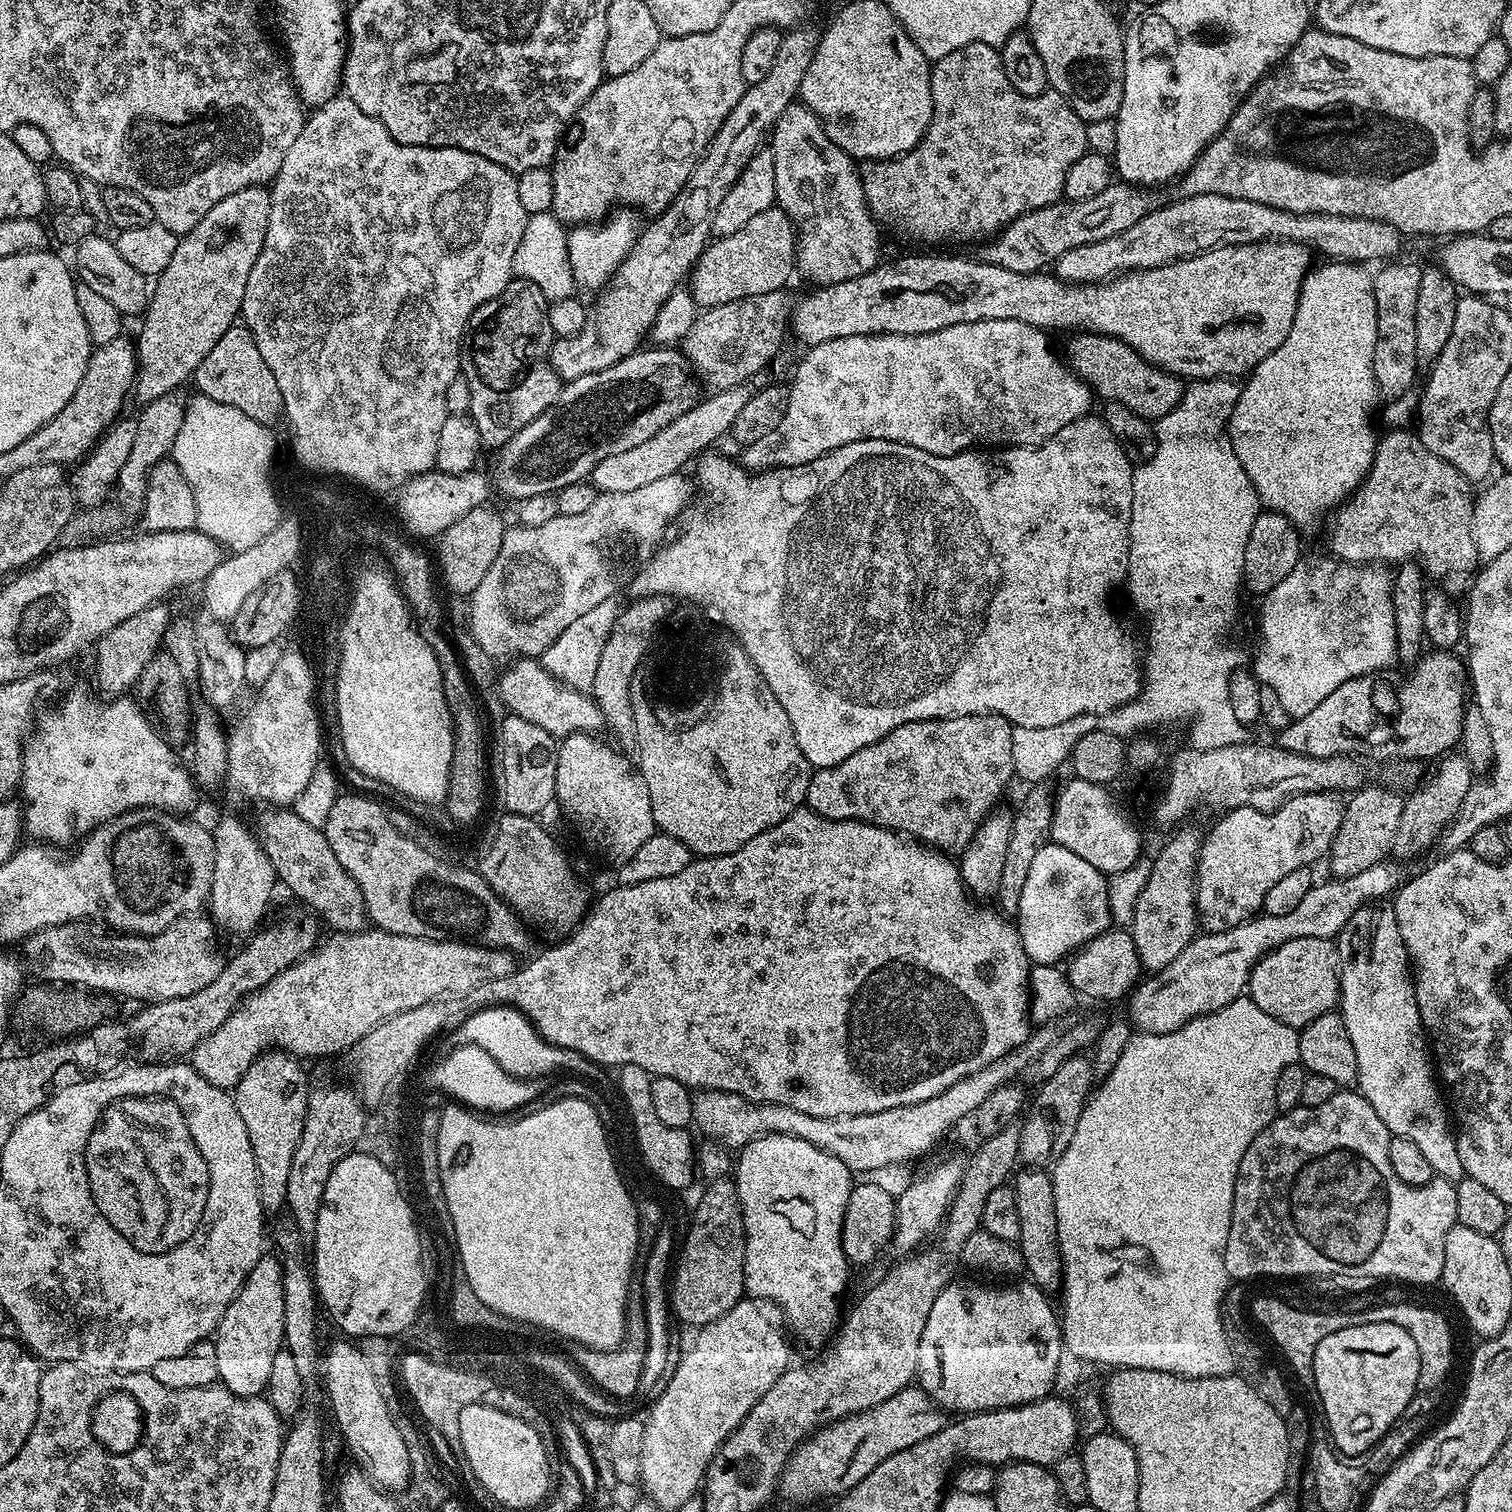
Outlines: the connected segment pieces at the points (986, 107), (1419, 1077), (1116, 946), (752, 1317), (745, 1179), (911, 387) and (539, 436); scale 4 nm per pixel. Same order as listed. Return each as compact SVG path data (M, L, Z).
M982 42L967 44L958 50L954 50L950 54L946 54L940 60L935 61L935 63L931 65L931 70L932 77L930 78L930 98L932 99L932 121L928 123L928 130L924 133L922 139L920 139L920 143L917 144L916 147L911 148L911 150L906 154L894 157L893 160L870 160L860 168L860 181L864 184L864 197L868 203L869 210L871 210L877 221L879 221L885 229L893 228L898 235L905 236L908 240L917 240L920 244L964 244L967 240L980 240L979 242L987 241L989 238L995 237L996 233L1003 230L1004 227L1010 222L1017 220L1022 214L1033 212L1039 208L1045 208L1046 206L1057 203L1057 201L1063 197L1066 174L1070 174L1070 166L1074 166L1074 162L1078 162L1078 158L1082 158L1082 154L1089 151L1089 146L1086 142L1086 130L1088 129L1088 125L1085 120L1083 120L1083 118L1081 118L1081 116L1079 116L1078 113L1076 113L1072 107L1068 105L1066 98L1062 98L1062 94L1058 94L1057 92L1053 92L1051 90L1044 92L1040 96L1023 96L1022 94L1018 94L1018 90L1014 90L1014 86L1010 86L1010 82L1006 78L1006 70L1002 70L1002 62L1000 61L999 51L997 51L993 45L983 44Z
M1373 902L1364 904L1357 909L1356 913L1346 922L1346 926L1342 929L1338 937L1338 967L1340 969L1340 1003L1338 1005L1338 1011L1344 1020L1346 1034L1350 1034L1350 1042L1354 1042L1354 1054L1358 1054L1358 1074L1356 1078L1360 1095L1367 1098L1370 1106L1374 1106L1374 1114L1378 1114L1378 1118L1382 1118L1382 1122L1388 1127L1389 1133L1391 1133L1392 1136L1406 1138L1406 1142L1414 1142L1414 1146L1418 1146L1418 1150L1422 1150L1422 1155L1428 1159L1433 1173L1435 1173L1439 1179L1453 1182L1465 1179L1462 1158L1458 1158L1458 1150L1456 1149L1454 1128L1450 1123L1450 1112L1446 1107L1446 1100L1442 1095L1442 1088L1438 1083L1437 1073L1434 1071L1434 1060L1430 1055L1430 1044L1426 1039L1426 1029L1420 1021L1420 1011L1418 1010L1418 1002L1416 1001L1416 985L1414 983L1413 973L1410 971L1408 951L1402 942L1402 934L1398 934L1398 922L1396 921L1396 915L1394 914L1391 903Z
M1111 928L1096 936L1077 949L1066 966L1068 981L1081 997L1104 1002L1125 999L1139 983L1140 974L1142 976L1142 967L1132 935L1124 928Z
M743 1298L712 1324L701 1327L695 1333L692 1349L681 1358L676 1369L671 1369L663 1385L664 1393L657 1398L652 1413L646 1416L638 1484L644 1487L643 1495L657 1509L678 1510L701 1491L708 1466L724 1445L725 1438L739 1426L746 1414L750 1414L750 1410L754 1410L762 1394L766 1394L766 1390L770 1390L770 1386L774 1386L793 1363L792 1352L788 1349L789 1337L784 1337L779 1326L759 1307L763 1308L755 1299Z
M770 1134L739 1149L734 1160L734 1181L744 1215L745 1293L760 1302L773 1300L784 1311L793 1337L823 1349L841 1323L840 1299L848 1288L850 1265L842 1250L842 1224L854 1174L834 1154L826 1154L826 1150L818 1150L818 1146L802 1142L802 1138Z
M983 320L982 322L966 322L958 326L946 326L942 330L934 330L930 334L907 336L906 334L882 334L881 336L851 336L850 338L834 338L830 342L811 345L808 353L800 360L796 373L790 379L790 406L786 406L786 415L782 422L766 434L766 438L758 438L758 442L747 445L743 449L743 467L753 473L767 472L773 468L789 468L800 466L806 462L814 462L814 458L825 456L827 452L838 450L850 442L859 440L889 440L906 446L918 446L918 450L926 450L926 454L953 456L955 452L966 452L977 446L1015 446L1027 448L1043 444L1062 426L1070 426L1070 422L1080 420L1093 411L1094 393L1063 359L1056 357L1052 344L1048 341L1049 333L1042 328L1035 328L1026 322L1017 320Z
M672 346L648 347L641 347L606 370L598 370L598 374L582 374L582 378L567 381L561 387L556 401L545 412L538 414L534 422L522 426L518 434L495 449L493 456L496 457L492 460L490 471L495 491L497 488L506 499L519 502L534 498L534 494L555 494L566 486L581 483L591 477L594 466L598 466L602 458L610 454L622 454L622 450L631 450L641 442L646 442L646 438L654 438L654 434L670 426L670 422L676 418L682 418L682 414L695 406L698 399L697 385L683 351Z

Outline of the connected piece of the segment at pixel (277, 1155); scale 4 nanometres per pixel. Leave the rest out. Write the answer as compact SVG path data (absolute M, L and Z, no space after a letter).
M263 1052L250 1066L250 1070L242 1074L231 1093L234 1106L238 1106L238 1114L246 1126L250 1150L254 1150L254 1162L261 1182L283 1182L290 1178L290 1162L294 1162L294 1150L298 1150L298 1142L302 1138L310 1091L308 1076L300 1064L303 1063L291 1052Z

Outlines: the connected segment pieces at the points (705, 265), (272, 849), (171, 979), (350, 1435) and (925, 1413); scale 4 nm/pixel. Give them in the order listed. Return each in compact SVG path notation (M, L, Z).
M773 206L762 210L762 214L758 214L755 218L750 218L750 222L746 222L746 226L742 226L742 230L734 230L734 234L729 236L722 236L713 239L705 248L704 252L696 259L696 267L690 273L690 291L692 293L692 301L696 303L701 309L713 308L714 306L722 306L726 302L738 302L738 298L750 298L758 294L770 294L770 290L778 290L787 285L787 280L791 278L792 272L794 276L794 269L796 268L796 227L792 224L792 220L783 212L778 206Z
M268 806L265 812L254 824L255 835L259 837L260 845L264 848L265 857L271 868L276 872L276 879L284 884L301 900L305 909L311 910L325 925L329 924L332 932L362 932L369 923L368 911L364 908L362 890L358 890L358 884L354 878L338 862L327 839L321 829L310 826L310 822L302 822L302 818L291 807Z
M193 914L183 920L174 922L166 930L162 930L162 934L158 934L157 936L134 936L131 934L109 934L107 931L104 931L104 930L99 930L100 932L95 932L95 930L92 928L95 928L95 927L89 926L87 923L84 923L84 922L73 922L70 924L59 924L58 926L50 926L49 928L43 928L42 930L38 930L37 932L32 933L30 936L27 937L27 939L23 941L23 944L22 944L22 947L24 947L24 956L25 956L25 957L23 956L23 959L26 961L26 964L27 964L26 959L28 959L29 965L27 964L27 967L30 969L30 972L31 972L30 967L32 967L32 972L34 975L41 976L41 978L44 980L57 980L57 982L60 983L57 985L60 985L60 986L79 986L81 989L84 989L84 990L92 990L88 988L97 988L97 990L100 992L121 992L122 995L129 996L129 998L132 1000L144 1000L140 1002L155 1002L158 1000L169 1000L170 998L182 998L186 994L198 994L198 990L202 990L206 986L210 986L210 982L214 982L218 978L218 974L220 973L220 970L222 967L222 960L219 960L219 958L216 957L214 953L212 953L212 932L214 933L213 921L209 919L207 915L204 915L204 914Z
M339 1338L322 1352L322 1380L328 1391L328 1404L336 1419L338 1435L346 1452L353 1456L361 1472L367 1474L373 1484L393 1493L403 1493L408 1479L414 1473L410 1454L402 1440L392 1417L393 1409L388 1408L388 1400L380 1389L373 1361L367 1360L362 1351L351 1339Z
M909 1386L902 1389L894 1398L874 1406L870 1410L862 1410L853 1416L847 1416L841 1420L835 1420L832 1424L825 1424L823 1428L817 1428L815 1432L806 1440L801 1440L796 1445L796 1449L789 1456L784 1471L778 1477L778 1492L788 1500L816 1500L819 1496L839 1497L841 1494L849 1492L878 1462L886 1462L894 1454L902 1450L912 1448L918 1442L938 1434L950 1423L945 1409L934 1403L931 1398L919 1386Z

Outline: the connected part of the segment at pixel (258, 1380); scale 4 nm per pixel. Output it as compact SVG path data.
M271 1255L261 1256L254 1270L250 1270L238 1294L230 1306L226 1306L226 1314L222 1314L214 1333L214 1343L218 1350L219 1383L239 1396L259 1396L267 1389L274 1354L285 1347L286 1306L282 1298L284 1266L275 1255Z

